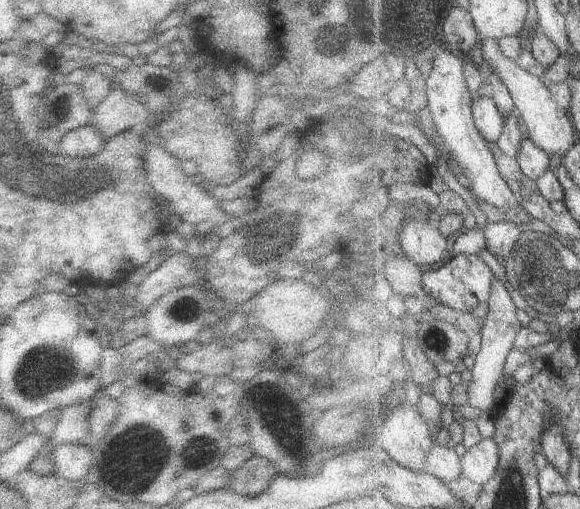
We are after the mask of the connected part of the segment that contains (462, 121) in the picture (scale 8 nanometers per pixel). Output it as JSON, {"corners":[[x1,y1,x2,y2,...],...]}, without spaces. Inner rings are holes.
{"corners":[[441,42,436,45,437,56,433,72,421,78,421,83,427,89,428,108,437,123,438,131,445,144,452,150,453,159,467,169,466,186,478,201,482,200,507,210,520,206,519,197,515,195,508,180,499,170,497,157,490,147,490,141,483,136,476,125,473,108,476,95,470,89,466,77,468,62,462,61,443,46]]}

